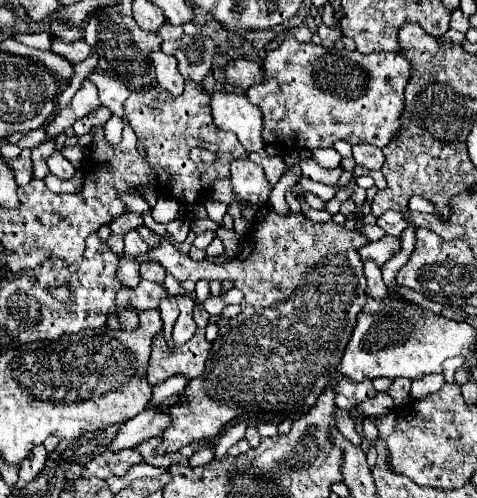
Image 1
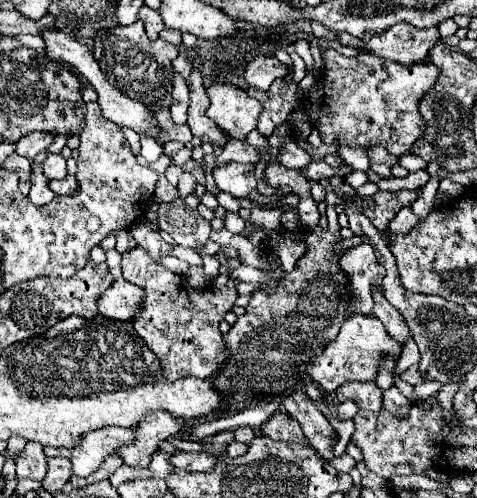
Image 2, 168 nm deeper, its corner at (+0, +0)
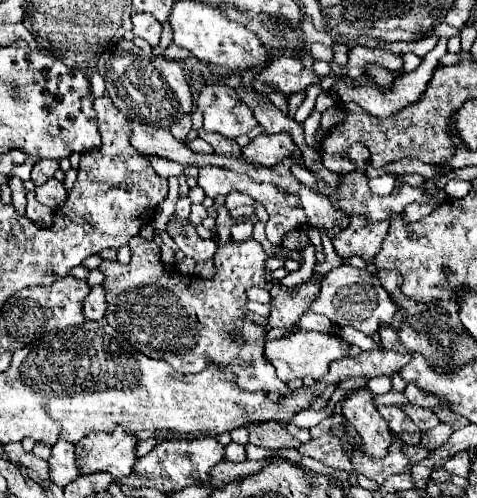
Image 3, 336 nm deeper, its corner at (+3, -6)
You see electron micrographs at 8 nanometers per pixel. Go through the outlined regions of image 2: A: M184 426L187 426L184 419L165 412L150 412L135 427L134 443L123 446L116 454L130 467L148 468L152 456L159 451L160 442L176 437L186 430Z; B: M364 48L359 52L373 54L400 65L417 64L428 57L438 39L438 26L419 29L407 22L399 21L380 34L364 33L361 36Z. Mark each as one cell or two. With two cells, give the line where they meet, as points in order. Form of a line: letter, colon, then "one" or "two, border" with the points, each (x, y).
A: one
B: one

